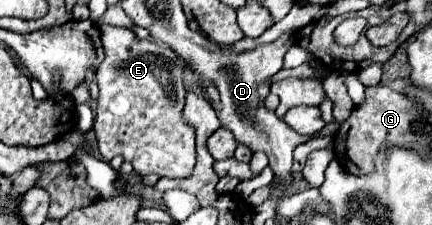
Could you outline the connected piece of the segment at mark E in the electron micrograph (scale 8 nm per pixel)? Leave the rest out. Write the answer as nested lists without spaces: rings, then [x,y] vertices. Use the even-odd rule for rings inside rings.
[[[101,25],[101,41],[105,49],[105,59],[97,69],[97,117],[95,117],[95,137],[103,159],[111,161],[115,155],[123,155],[125,161],[133,163],[135,173],[149,175],[157,173],[161,177],[189,177],[195,167],[195,129],[183,121],[181,111],[185,105],[185,87],[181,83],[181,61],[165,45],[157,45],[149,39],[137,39],[127,27]]]

